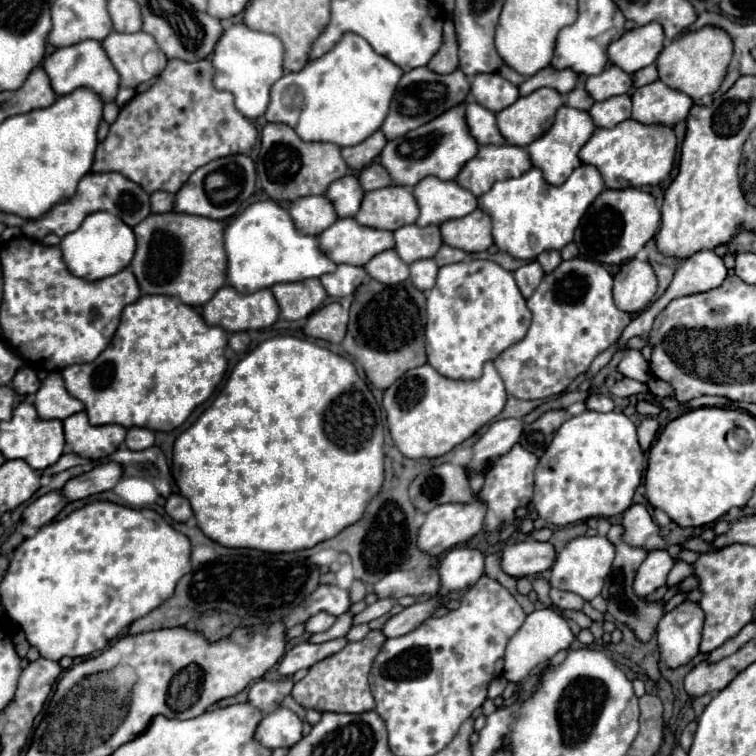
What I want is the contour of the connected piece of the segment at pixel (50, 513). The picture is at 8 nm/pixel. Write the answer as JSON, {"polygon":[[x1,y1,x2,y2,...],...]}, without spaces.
{"polygon":[[52,491,52,493,36,499,24,511,24,521,32,527,42,527,42,525,50,523,66,505,68,505,68,499,64,497,64,493,62,491]]}

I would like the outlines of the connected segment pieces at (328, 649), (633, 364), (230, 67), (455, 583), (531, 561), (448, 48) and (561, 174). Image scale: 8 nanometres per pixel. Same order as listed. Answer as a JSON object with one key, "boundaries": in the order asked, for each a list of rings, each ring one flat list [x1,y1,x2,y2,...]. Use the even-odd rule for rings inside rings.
{"boundaries":[[[344,637,334,639,334,641,326,641,326,643,318,643,318,645,316,643,298,643,280,659,278,673,284,677,290,677,298,669,310,669,318,661,338,653,344,645,346,645]],[[634,349,624,351,624,357,618,363,618,371,624,377,630,377,630,379,636,379,636,381,642,381,642,383,646,383,650,379,648,361,642,357,640,351,634,351]],[[236,23,224,31,220,41,216,43,212,65,216,69,214,85,220,91,230,91,234,95,236,109,248,117,256,119,262,117,268,103,270,103,270,89,272,85,284,75,282,69,284,45,276,35,268,35,262,31,252,31,244,23]],[[454,547,440,563,440,595,450,595,472,587,484,575,484,557,476,549]],[[522,541,508,545,500,555,500,567,504,573,512,577,536,575,552,567,556,551,550,543,538,541]],[[452,21,444,23,444,43,440,51,430,59,428,67,440,75,448,75,458,69,458,39]],[[562,105,556,113,556,121,550,127,548,133,544,133,540,139,532,141,526,149,530,153,532,165,540,167,544,171,544,179,552,185,560,185,564,183,564,179,568,179,568,175,580,167,580,159,578,159,578,151,580,147,584,147,584,143,588,141,588,135,592,135,592,131,596,129,596,125,592,123,592,117,586,111]]]}

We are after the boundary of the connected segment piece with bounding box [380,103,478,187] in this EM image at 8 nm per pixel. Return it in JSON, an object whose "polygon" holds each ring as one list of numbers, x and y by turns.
{"polygon":[[460,103,460,107,452,107,452,111,446,111,416,131,410,131,406,137,388,141,380,153,380,163,386,167,396,185,414,187,428,175,452,181,456,179,456,171,460,171,460,167,476,155,476,147,476,139,472,139,472,135,468,135,468,127,464,127,464,103]]}

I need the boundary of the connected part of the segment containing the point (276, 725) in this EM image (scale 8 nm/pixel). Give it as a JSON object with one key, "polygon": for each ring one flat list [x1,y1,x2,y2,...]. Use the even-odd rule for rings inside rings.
{"polygon":[[286,707,280,709,282,711,266,715,256,727,254,739,266,749,278,749,278,747,290,749,302,739,302,721]]}

